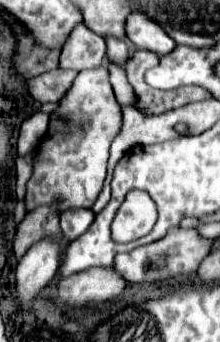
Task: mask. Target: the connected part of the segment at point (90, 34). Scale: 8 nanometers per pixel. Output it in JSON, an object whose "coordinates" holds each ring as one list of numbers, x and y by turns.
{"coordinates":[[79,22,79,26,75,26,75,32,69,34,63,46,59,64,61,68,73,70,97,68,105,58,105,48,105,40,99,38,93,30,89,30,85,22]]}

